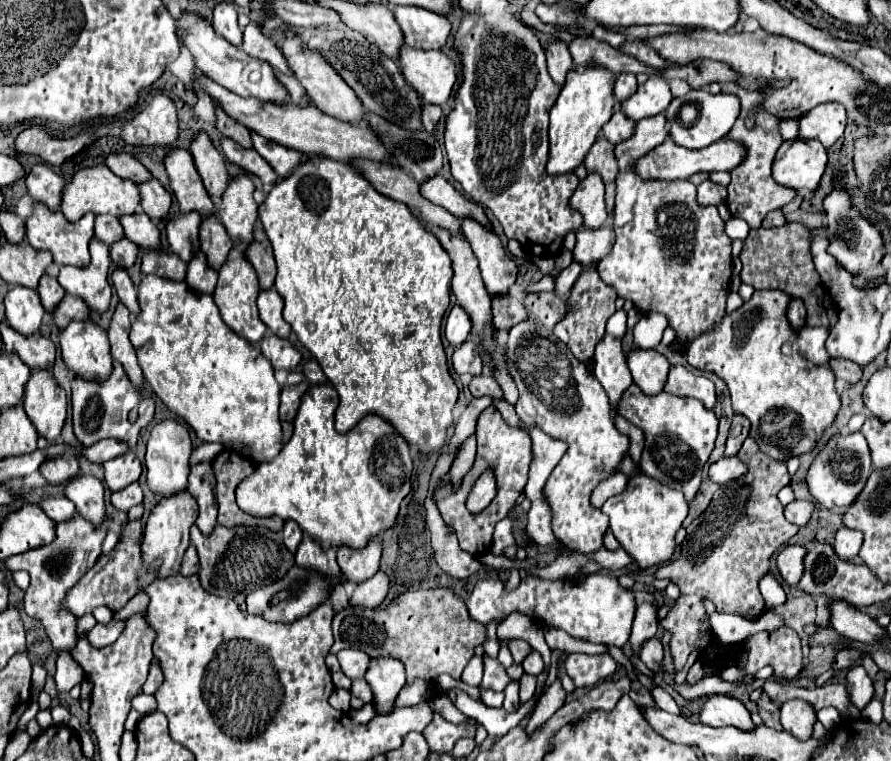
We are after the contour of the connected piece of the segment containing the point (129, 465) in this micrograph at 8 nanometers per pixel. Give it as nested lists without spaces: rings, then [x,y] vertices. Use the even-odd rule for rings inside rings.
[[[132,451],[106,461],[104,469],[106,469],[106,485],[110,491],[120,491],[128,487],[130,483],[138,481],[142,473],[142,465]]]

